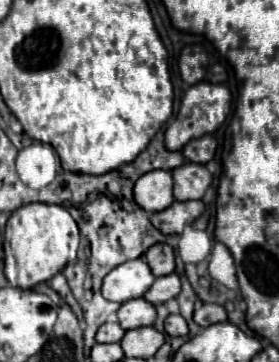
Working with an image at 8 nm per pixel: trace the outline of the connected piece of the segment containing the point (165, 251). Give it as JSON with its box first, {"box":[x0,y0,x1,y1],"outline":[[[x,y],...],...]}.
{"box":[144,243,174,277],"outline":[[[156,243],[146,251],[144,257],[156,277],[170,275],[174,271],[174,249],[166,243]]]}

